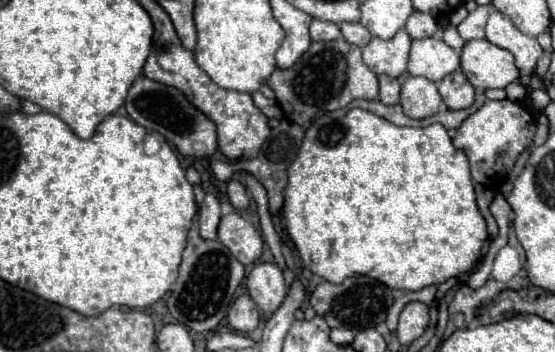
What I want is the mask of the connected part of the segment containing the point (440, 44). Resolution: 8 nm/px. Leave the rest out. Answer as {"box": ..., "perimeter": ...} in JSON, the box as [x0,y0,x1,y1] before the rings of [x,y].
{"box":[408,39,460,81],"perimeter":[[[420,39],[412,41],[410,59],[408,59],[408,73],[422,75],[430,81],[440,81],[448,73],[454,73],[460,67],[458,53],[448,47],[442,39]]]}

